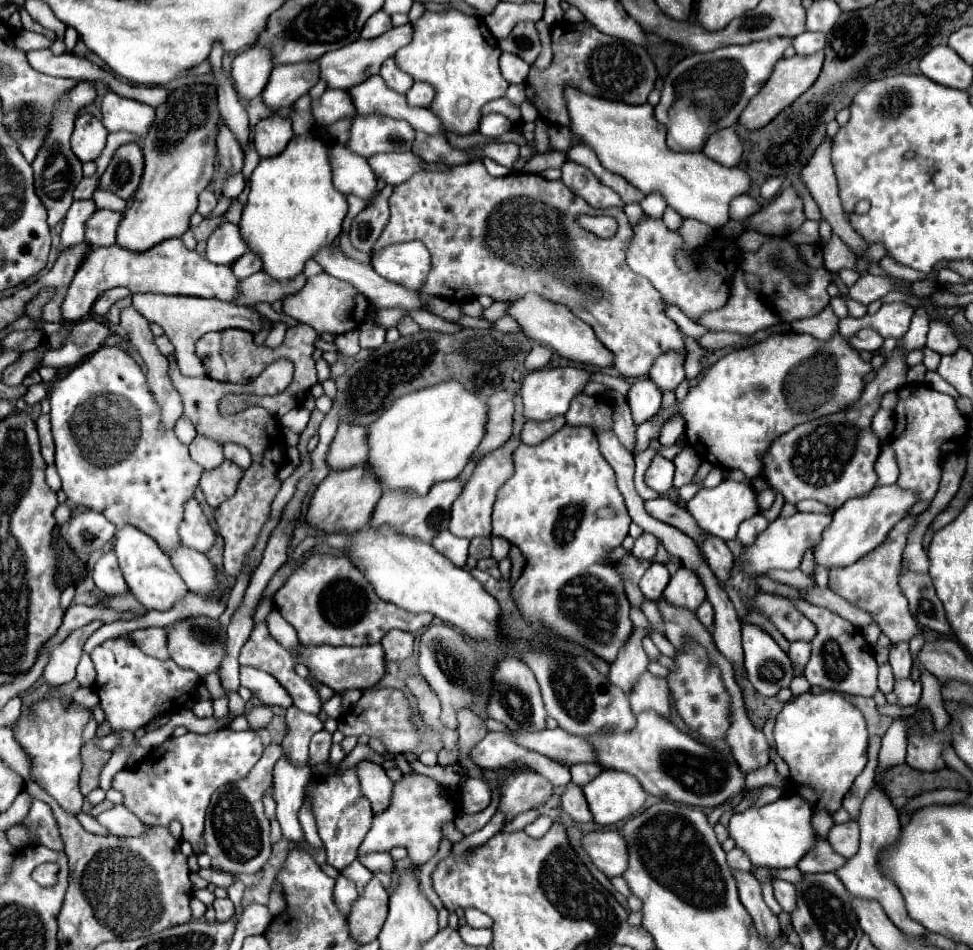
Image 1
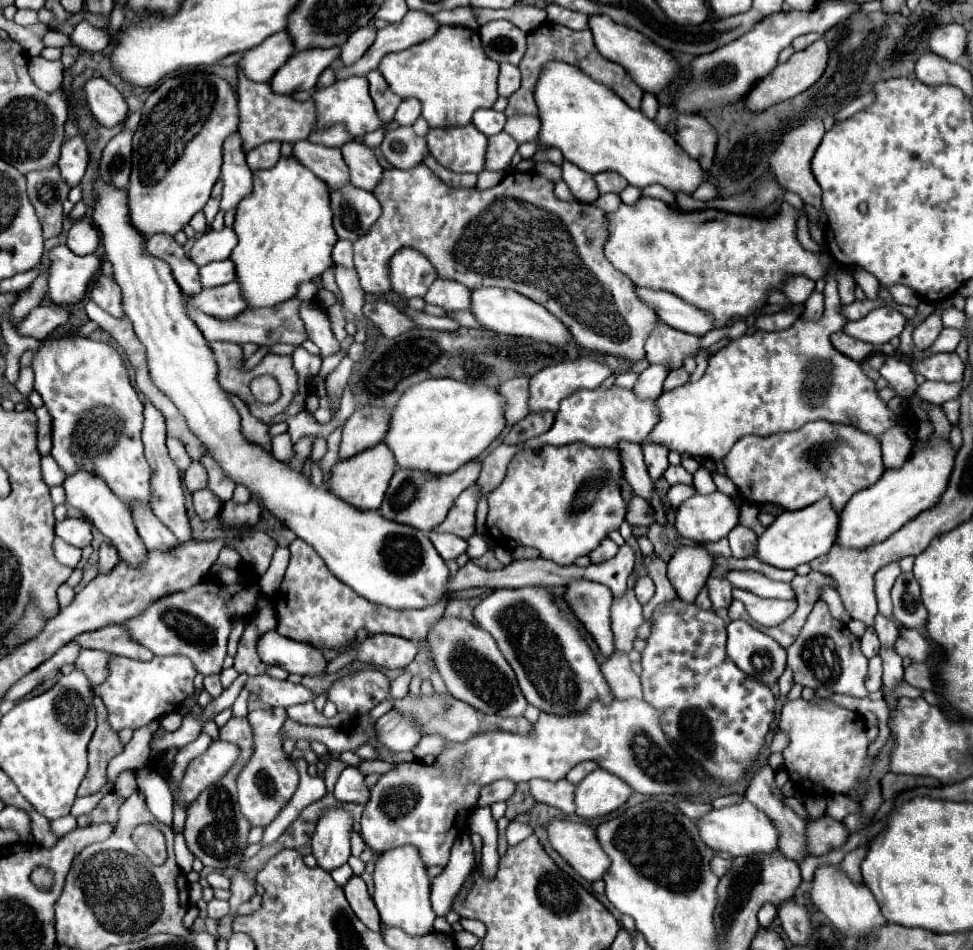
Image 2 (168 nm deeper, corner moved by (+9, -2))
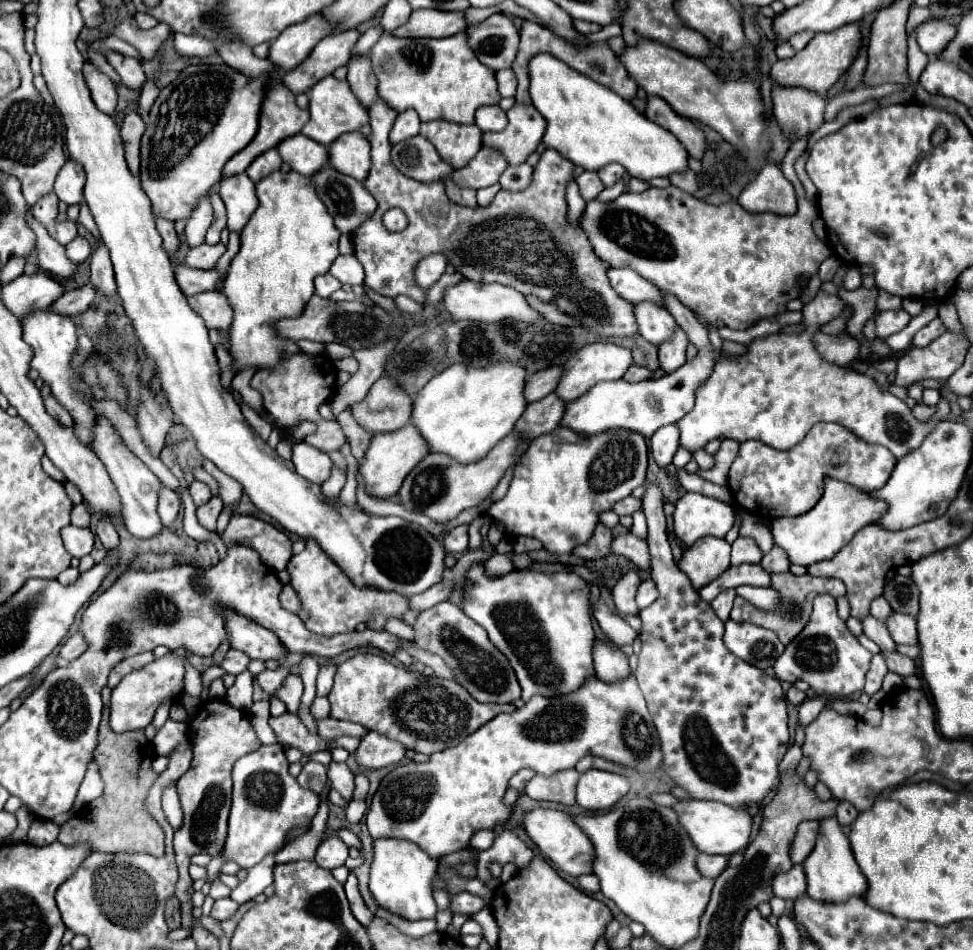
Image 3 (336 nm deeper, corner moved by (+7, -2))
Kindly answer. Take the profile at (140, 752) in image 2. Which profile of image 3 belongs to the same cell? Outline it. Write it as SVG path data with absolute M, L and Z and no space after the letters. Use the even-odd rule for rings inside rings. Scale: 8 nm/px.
M92 760L87 767L81 788L79 788L79 794L77 794L77 800L75 800L73 810L79 810L79 808L87 806L87 804L93 802L95 798L99 798L101 792L104 792L104 782L99 775L95 760Z

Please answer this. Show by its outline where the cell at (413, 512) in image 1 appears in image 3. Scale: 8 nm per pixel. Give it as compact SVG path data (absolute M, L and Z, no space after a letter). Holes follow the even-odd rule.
M509 434L483 460L465 464L465 466L443 454L427 454L403 480L403 486L397 492L399 504L411 512L429 516L435 522L449 522L449 520L457 518L457 514L461 510L479 506L481 500L495 490L495 486L503 478L505 470L513 462L517 462L517 458L513 454L515 446L517 446L517 436Z

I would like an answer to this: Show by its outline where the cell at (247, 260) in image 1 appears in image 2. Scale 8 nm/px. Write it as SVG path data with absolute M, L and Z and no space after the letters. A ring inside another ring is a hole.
M221 260L221 262L211 262L207 266L201 266L199 280L201 280L203 288L215 288L215 286L233 282L235 280L235 264L231 260Z

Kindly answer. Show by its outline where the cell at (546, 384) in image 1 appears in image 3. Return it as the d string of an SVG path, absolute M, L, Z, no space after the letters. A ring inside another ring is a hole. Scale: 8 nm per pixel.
M607 342L587 344L581 350L577 350L563 364L563 374L561 374L561 380L559 380L557 388L555 388L555 394L561 396L561 400L571 402L571 400L579 398L581 394L585 394L597 382L603 382L603 380L619 380L631 364L633 364L633 360L631 360L631 352L627 348L621 348L621 346L615 346L615 344L607 344Z

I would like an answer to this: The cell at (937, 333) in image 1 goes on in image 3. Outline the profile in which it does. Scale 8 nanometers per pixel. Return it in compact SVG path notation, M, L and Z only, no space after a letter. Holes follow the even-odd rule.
M939 318L931 320L925 328L921 328L921 330L915 334L913 346L927 346L927 344L931 344L937 336L941 336L945 330L947 330L947 328L943 326L943 322L941 322Z

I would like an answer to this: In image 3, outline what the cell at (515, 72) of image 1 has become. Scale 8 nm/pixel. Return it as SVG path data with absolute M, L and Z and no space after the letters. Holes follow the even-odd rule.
M505 68L505 70L499 70L495 74L497 82L499 82L499 94L505 98L505 96L515 96L515 90L517 90L517 78L515 74L511 72L511 68Z

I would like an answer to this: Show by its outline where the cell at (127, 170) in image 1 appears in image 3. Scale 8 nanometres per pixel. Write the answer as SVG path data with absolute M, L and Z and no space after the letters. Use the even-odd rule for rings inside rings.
M131 110L121 124L121 140L125 148L125 160L133 176L139 174L139 144L141 144L143 130L145 130L145 122L135 110Z

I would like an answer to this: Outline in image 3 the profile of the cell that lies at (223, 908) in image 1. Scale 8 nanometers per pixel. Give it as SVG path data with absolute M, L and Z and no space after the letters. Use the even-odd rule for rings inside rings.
M221 898L221 900L215 900L213 910L211 910L211 916L215 920L227 920L237 908L239 908L239 904L233 902L231 898Z

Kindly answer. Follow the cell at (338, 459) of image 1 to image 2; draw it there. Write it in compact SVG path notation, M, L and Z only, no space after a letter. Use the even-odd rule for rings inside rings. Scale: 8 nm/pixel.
M357 408L345 422L339 458L347 460L379 444L389 430L389 416L391 412L387 408Z

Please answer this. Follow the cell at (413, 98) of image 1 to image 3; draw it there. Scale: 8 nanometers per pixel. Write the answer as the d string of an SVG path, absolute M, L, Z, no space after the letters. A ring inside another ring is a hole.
M411 108L405 110L405 112L399 112L395 124L393 124L393 130L391 130L391 144L397 144L397 142L403 142L415 134L419 134L419 116L417 112L413 112Z

